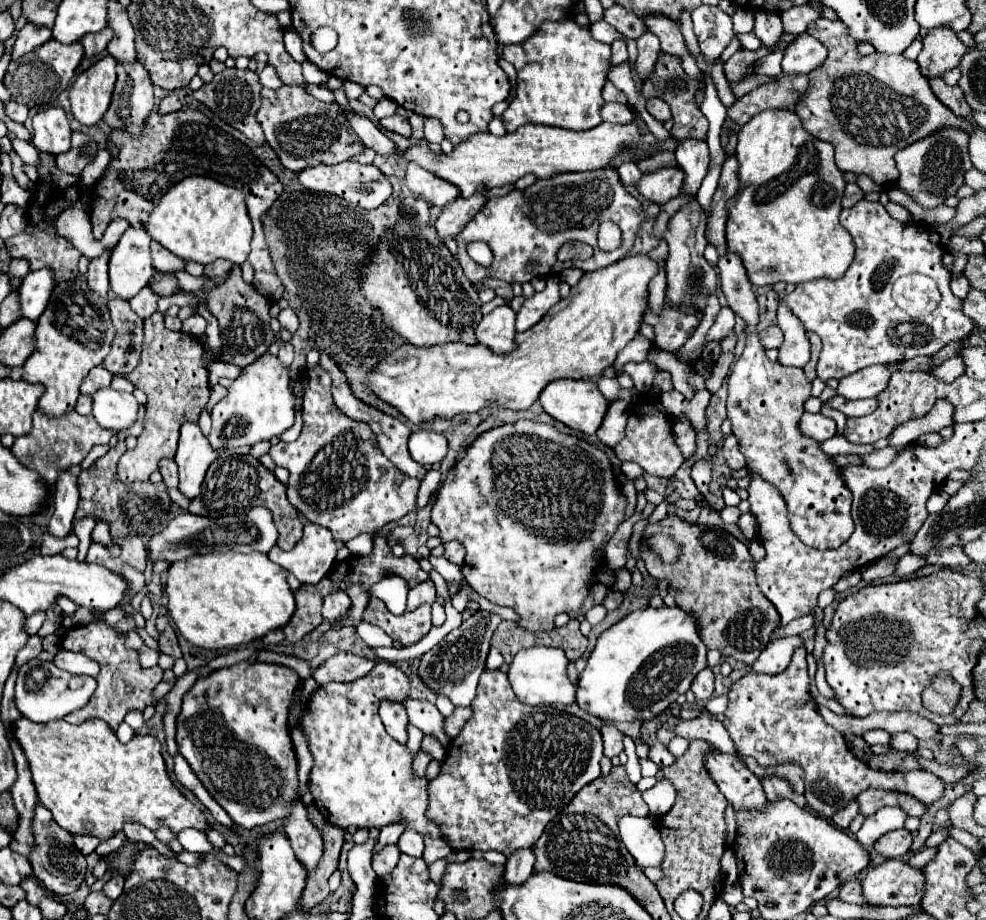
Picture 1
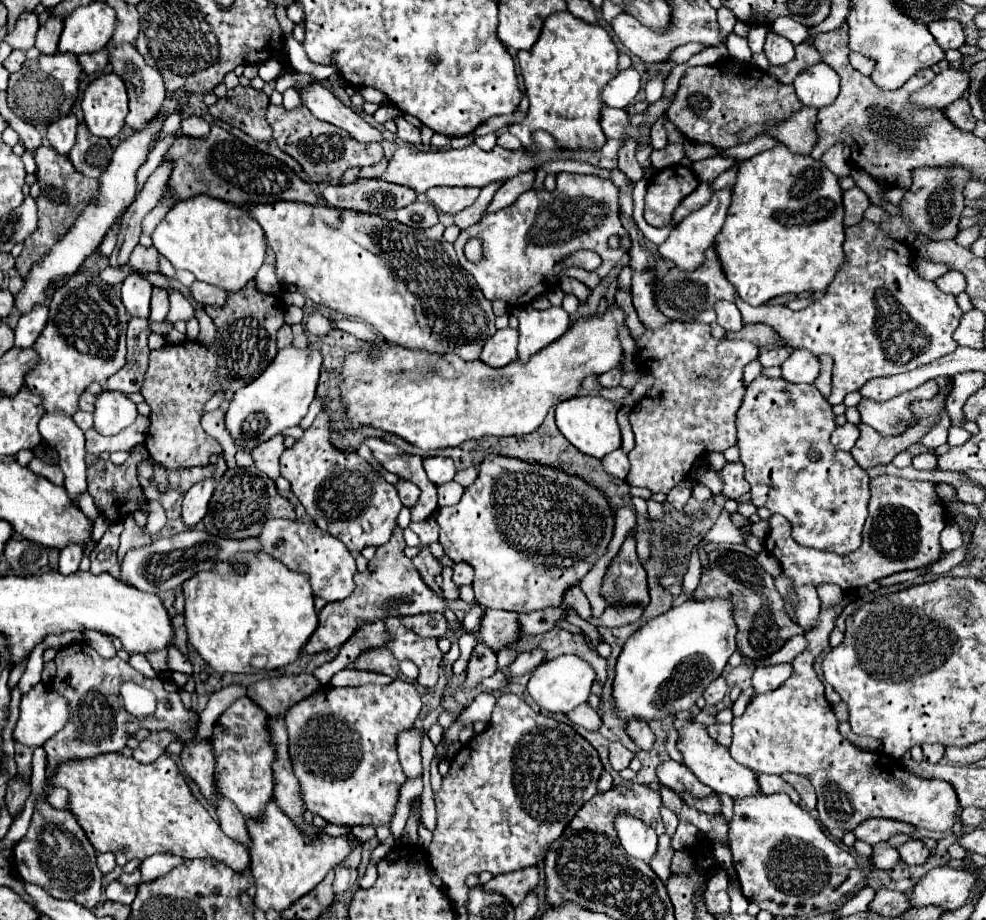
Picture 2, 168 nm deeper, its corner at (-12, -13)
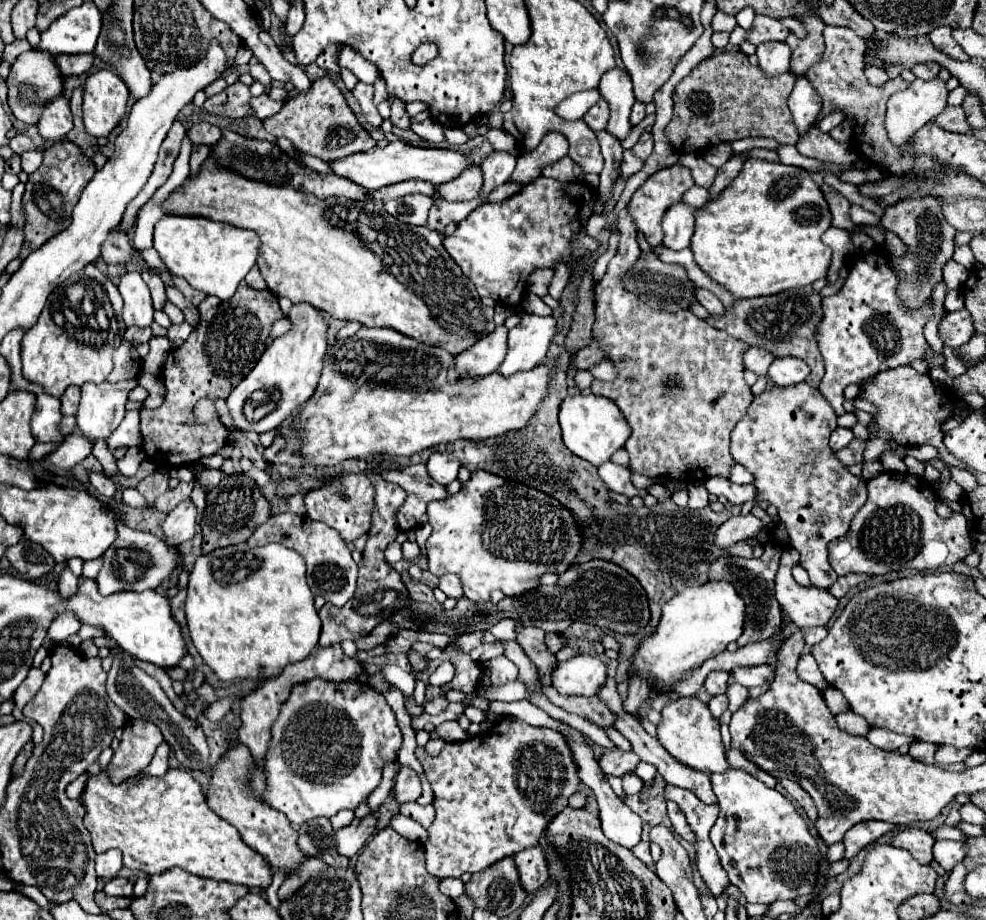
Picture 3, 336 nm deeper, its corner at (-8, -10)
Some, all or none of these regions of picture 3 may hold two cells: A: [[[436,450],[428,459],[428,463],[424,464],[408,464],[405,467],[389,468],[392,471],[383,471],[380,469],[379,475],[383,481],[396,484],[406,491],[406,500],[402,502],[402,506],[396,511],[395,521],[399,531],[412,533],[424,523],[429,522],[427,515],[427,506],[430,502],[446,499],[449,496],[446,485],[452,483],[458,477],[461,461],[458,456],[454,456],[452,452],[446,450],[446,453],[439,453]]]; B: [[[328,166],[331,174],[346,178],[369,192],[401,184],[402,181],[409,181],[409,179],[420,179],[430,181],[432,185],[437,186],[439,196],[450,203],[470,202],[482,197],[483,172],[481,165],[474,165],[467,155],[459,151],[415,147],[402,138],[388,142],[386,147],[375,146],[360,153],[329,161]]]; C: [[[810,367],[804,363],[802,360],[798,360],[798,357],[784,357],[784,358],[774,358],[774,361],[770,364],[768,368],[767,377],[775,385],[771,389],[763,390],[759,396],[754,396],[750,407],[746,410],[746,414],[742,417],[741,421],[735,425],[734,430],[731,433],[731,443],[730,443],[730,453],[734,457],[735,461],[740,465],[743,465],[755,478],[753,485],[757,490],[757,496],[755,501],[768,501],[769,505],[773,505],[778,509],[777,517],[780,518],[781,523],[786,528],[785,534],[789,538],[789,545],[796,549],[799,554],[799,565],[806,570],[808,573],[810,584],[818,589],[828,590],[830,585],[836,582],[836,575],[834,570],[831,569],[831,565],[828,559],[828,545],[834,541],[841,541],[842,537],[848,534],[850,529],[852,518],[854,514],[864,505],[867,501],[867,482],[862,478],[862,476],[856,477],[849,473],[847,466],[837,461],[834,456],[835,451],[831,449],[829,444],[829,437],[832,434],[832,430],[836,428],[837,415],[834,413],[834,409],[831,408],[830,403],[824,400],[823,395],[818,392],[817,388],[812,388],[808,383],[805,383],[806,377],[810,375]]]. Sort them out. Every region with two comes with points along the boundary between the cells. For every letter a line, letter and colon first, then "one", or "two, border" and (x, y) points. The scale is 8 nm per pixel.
A: two, border (427, 464), (426, 470), (429, 475), (437, 482), (445, 485)
B: two, border (472, 163), (453, 179), (436, 185)
C: two, border (804, 382), (802, 381), (787, 387), (775, 386)

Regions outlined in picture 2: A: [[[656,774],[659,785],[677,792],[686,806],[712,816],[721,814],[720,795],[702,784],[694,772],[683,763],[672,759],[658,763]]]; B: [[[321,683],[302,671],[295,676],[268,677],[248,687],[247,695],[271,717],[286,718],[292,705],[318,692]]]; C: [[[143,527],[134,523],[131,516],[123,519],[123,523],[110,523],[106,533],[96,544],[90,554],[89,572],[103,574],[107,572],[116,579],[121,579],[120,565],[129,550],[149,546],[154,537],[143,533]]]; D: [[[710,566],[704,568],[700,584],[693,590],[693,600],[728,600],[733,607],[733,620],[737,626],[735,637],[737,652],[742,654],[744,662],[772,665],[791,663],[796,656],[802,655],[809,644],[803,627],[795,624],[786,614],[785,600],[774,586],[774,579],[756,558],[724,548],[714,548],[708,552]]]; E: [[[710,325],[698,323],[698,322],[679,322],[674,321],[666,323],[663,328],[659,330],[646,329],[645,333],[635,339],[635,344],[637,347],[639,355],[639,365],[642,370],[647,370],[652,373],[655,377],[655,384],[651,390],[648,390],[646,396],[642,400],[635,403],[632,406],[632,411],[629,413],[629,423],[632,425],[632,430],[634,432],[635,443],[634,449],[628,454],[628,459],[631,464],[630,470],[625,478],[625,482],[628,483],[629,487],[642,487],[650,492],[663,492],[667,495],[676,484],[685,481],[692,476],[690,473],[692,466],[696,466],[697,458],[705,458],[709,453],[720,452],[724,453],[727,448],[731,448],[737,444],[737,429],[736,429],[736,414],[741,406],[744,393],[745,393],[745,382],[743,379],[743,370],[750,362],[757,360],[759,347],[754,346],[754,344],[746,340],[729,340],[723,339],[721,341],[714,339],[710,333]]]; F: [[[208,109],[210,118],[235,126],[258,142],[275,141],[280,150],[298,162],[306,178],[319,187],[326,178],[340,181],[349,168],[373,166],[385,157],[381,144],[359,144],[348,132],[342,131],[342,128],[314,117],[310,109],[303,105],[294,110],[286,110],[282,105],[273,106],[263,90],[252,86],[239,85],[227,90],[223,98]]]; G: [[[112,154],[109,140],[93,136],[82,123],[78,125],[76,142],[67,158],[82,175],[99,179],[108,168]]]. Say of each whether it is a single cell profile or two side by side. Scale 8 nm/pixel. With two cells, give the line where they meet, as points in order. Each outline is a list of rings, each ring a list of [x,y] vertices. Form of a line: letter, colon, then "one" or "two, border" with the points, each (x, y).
A: two, border (677, 792), (687, 790), (696, 796), (705, 796), (712, 792)
B: one
C: two, border (123, 523), (116, 551), (116, 558), (120, 563)
D: two, border (802, 634), (792, 635), (762, 663)
E: one
F: two, border (269, 103), (265, 112), (265, 120), (271, 128), (273, 140)
G: one

